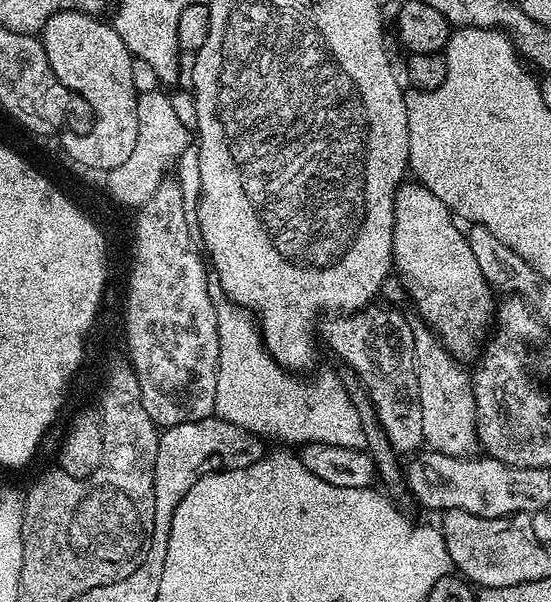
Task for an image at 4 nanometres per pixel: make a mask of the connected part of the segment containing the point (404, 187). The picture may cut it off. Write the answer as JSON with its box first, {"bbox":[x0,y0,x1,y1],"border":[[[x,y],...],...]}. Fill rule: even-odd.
{"bbox":[393,180,495,360],"border":[[[416,180],[402,182],[395,196],[395,224],[393,225],[393,270],[401,277],[409,298],[413,301],[416,317],[426,322],[440,338],[446,350],[458,360],[478,357],[487,335],[495,322],[495,291],[483,276],[471,252],[471,244],[464,229],[456,226],[453,211],[427,187]]]}

